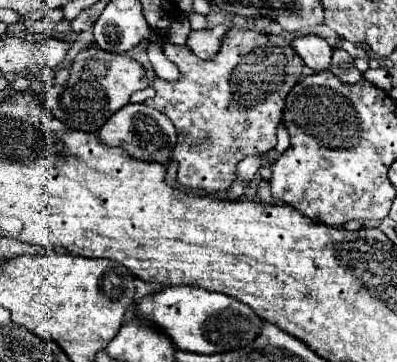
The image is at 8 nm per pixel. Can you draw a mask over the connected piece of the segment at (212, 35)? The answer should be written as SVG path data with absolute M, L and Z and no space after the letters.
M215 25L203 31L191 31L187 37L187 47L201 59L211 59L221 47L221 37L227 33L227 25Z

